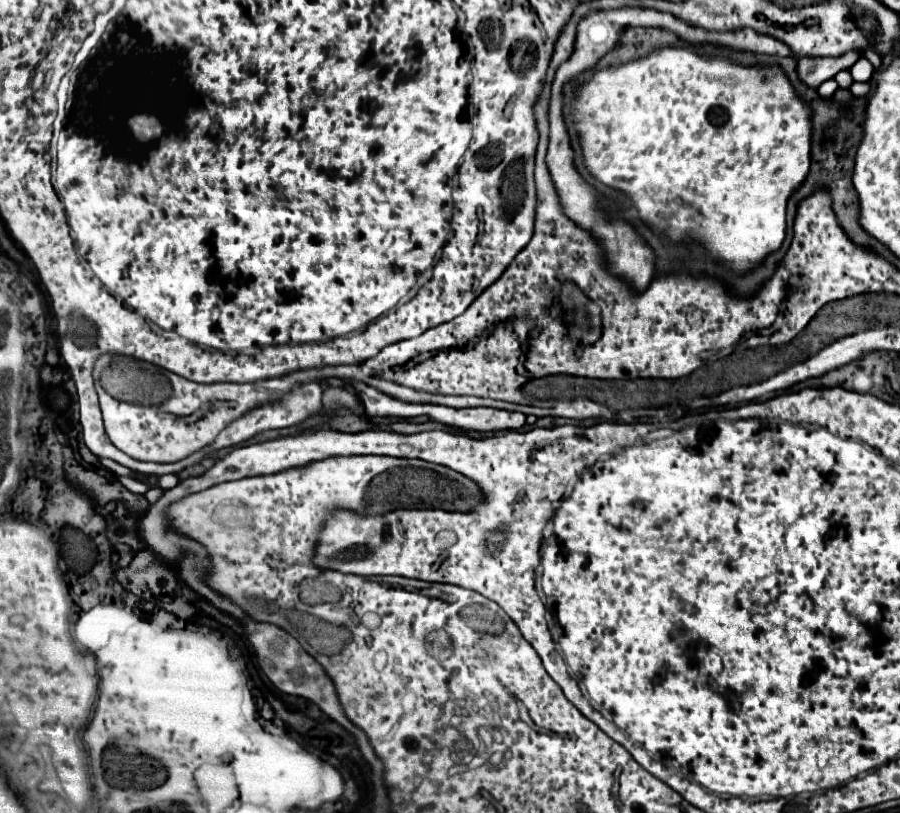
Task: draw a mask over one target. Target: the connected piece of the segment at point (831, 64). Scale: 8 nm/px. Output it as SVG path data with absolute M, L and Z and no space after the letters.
M847 53L837 59L799 59L799 81L805 87L817 89L823 81L835 77L841 69L849 69L859 59L859 53Z

